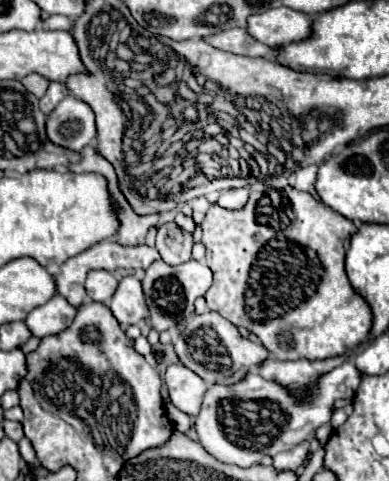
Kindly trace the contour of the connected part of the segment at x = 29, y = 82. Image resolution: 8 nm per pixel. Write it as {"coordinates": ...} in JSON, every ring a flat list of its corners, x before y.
{"coordinates":[[32,73,32,75,26,75,24,79,22,79,22,85,32,93,32,95,36,95,38,99,46,93,46,89,48,89,48,79,44,79,42,75,36,75,36,73]]}

